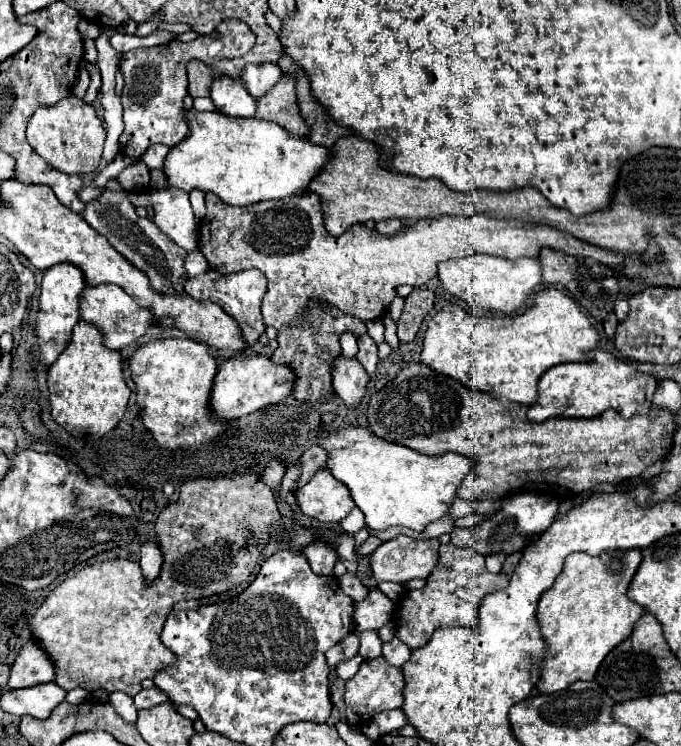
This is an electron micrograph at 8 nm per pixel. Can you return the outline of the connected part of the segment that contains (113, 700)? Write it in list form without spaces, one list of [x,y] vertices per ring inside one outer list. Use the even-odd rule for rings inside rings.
[[[121,691],[110,693],[108,701],[115,711],[129,723],[135,723],[138,717],[138,709],[134,705],[133,698]]]

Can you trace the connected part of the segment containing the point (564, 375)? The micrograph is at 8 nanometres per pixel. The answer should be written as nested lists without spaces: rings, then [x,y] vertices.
[[[589,350],[587,362],[557,364],[549,368],[537,384],[539,396],[527,408],[527,418],[531,422],[545,422],[547,418],[595,418],[607,408],[619,410],[623,416],[631,418],[635,414],[647,414],[651,408],[653,394],[657,390],[657,380],[647,374],[639,374],[633,364],[615,358],[609,352]]]

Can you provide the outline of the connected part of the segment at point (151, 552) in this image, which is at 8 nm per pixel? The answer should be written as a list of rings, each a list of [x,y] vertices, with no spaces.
[[[145,542],[141,546],[141,570],[143,570],[143,578],[147,584],[151,584],[159,576],[161,562],[163,558],[161,558],[159,546],[155,542]]]

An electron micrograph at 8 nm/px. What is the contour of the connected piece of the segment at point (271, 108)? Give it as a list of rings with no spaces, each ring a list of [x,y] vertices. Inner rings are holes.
[[[281,78],[273,90],[269,90],[263,98],[257,98],[255,118],[269,120],[283,126],[291,136],[305,136],[307,124],[299,116],[299,108],[295,102],[295,80]]]

